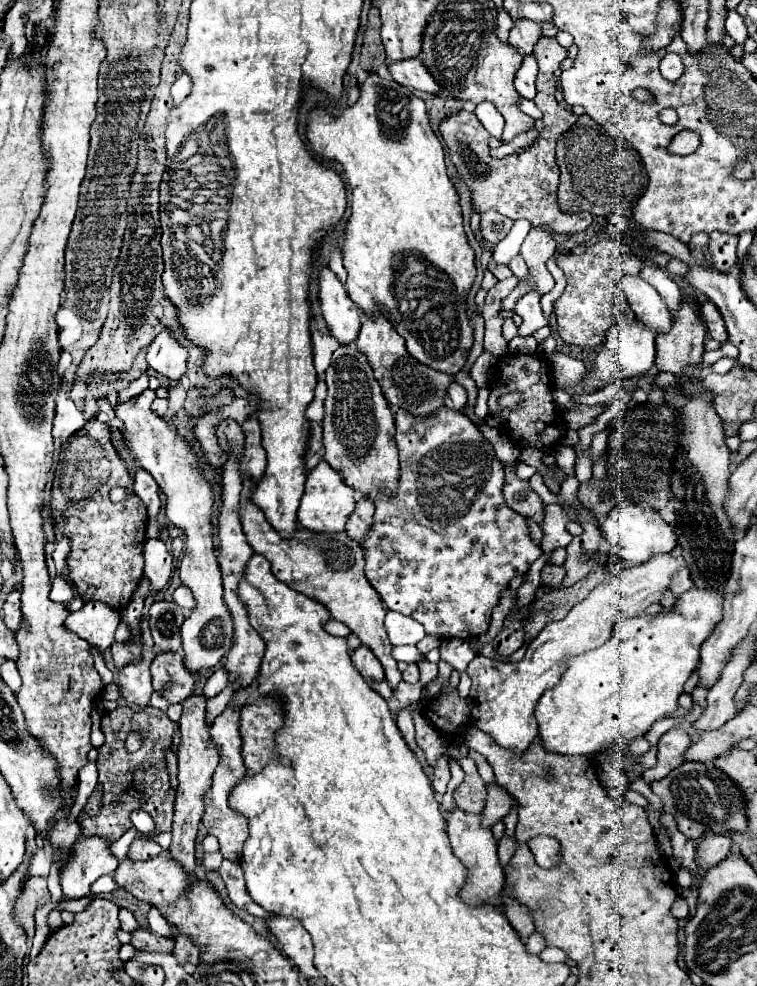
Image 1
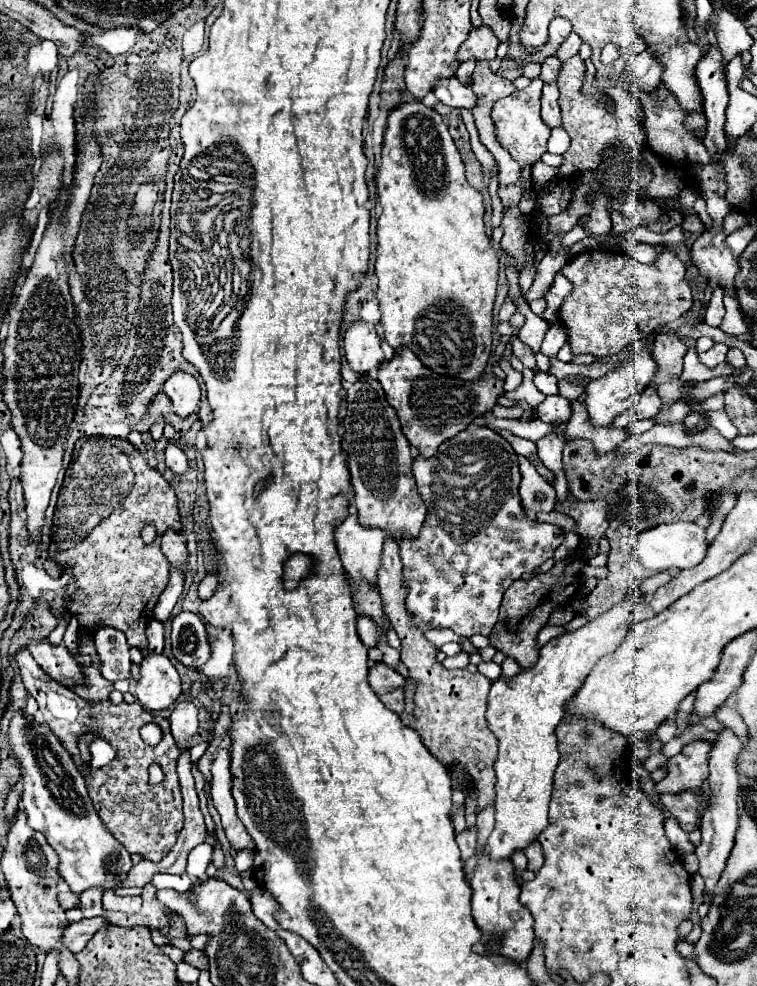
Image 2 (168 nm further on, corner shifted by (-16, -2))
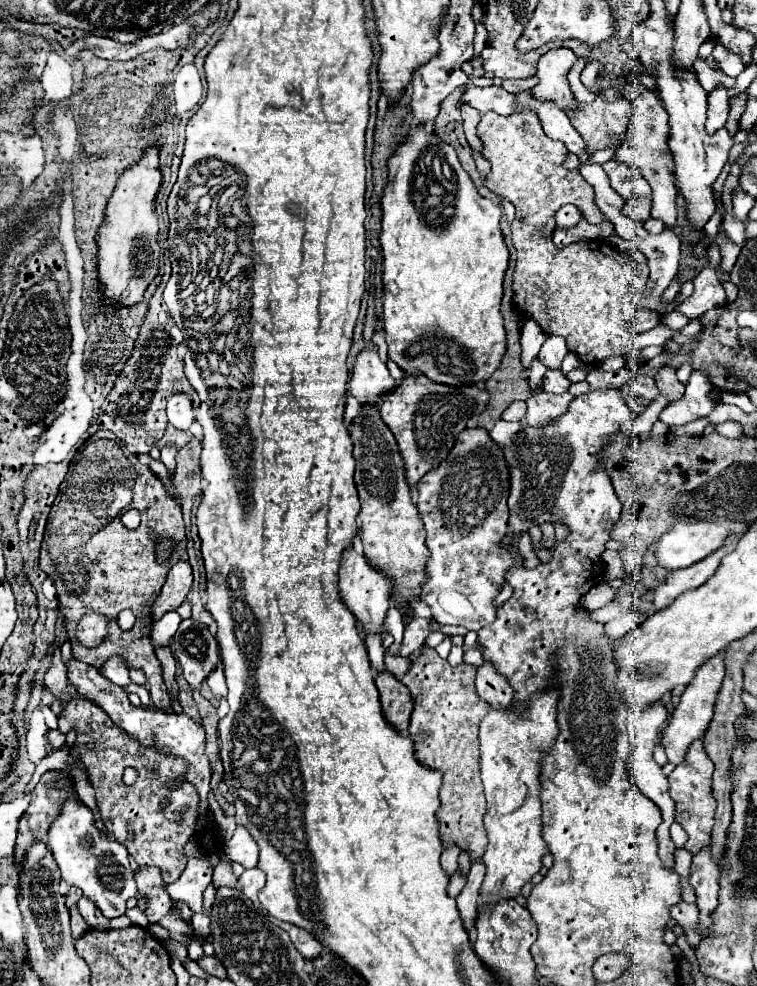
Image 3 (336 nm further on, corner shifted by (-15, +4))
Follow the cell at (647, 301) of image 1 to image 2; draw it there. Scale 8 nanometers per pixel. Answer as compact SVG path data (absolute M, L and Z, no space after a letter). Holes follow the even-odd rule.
M664 331L660 335L654 335L652 341L652 353L658 363L658 379L666 381L674 375L682 373L682 359L686 355L688 347L686 343L674 333L674 331Z

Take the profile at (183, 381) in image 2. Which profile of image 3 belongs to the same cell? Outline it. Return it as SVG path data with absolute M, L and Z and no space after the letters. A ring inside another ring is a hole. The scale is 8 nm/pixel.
M175 395L171 397L171 401L167 403L167 417L169 423L179 429L179 431L187 431L191 427L191 423L195 421L195 411L193 411L193 403L191 397L183 395Z

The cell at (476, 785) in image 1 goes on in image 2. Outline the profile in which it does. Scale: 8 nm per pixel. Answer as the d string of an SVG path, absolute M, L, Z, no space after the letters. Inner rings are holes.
M486 805L480 811L480 815L476 817L476 825L478 825L478 843L486 845L486 839L494 827L494 805Z

